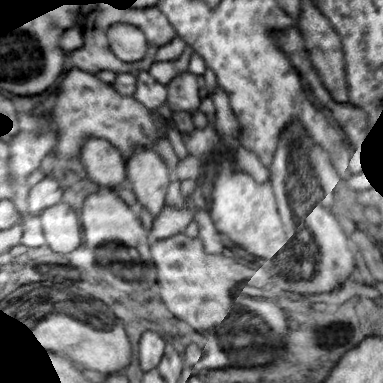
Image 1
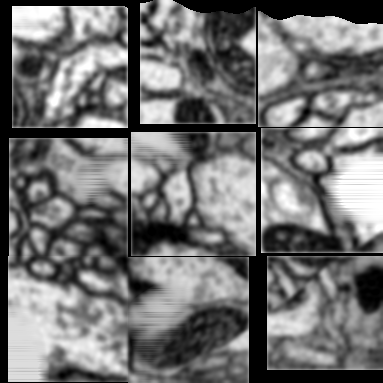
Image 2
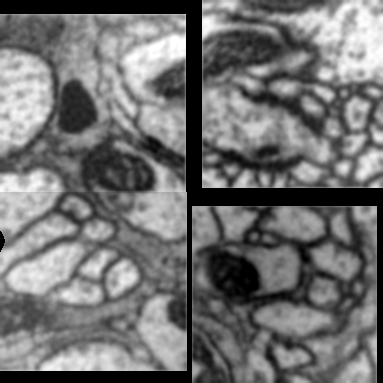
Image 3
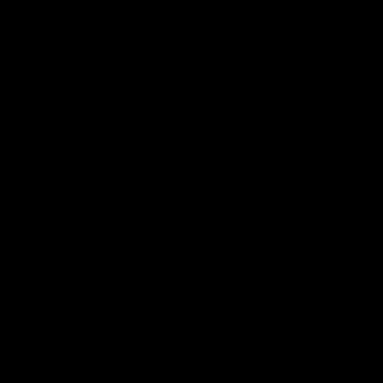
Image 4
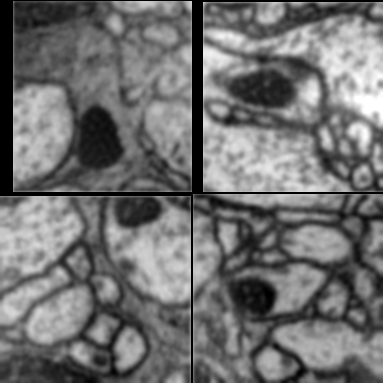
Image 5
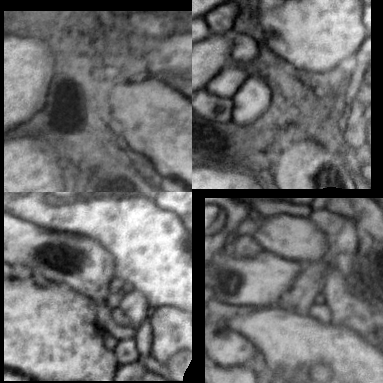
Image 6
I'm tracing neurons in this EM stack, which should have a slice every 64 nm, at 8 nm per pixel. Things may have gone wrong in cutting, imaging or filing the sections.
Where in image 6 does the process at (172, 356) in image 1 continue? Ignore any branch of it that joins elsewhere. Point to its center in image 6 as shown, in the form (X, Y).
(230, 82)

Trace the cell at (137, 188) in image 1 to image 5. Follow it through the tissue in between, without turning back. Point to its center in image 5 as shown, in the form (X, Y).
(326, 244)

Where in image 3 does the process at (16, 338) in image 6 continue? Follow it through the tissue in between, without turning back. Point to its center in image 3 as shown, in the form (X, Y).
(259, 132)

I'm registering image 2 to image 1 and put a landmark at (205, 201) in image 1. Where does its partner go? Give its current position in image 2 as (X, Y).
(175, 238)

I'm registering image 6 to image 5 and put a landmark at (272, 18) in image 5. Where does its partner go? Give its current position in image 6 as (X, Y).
(67, 192)

